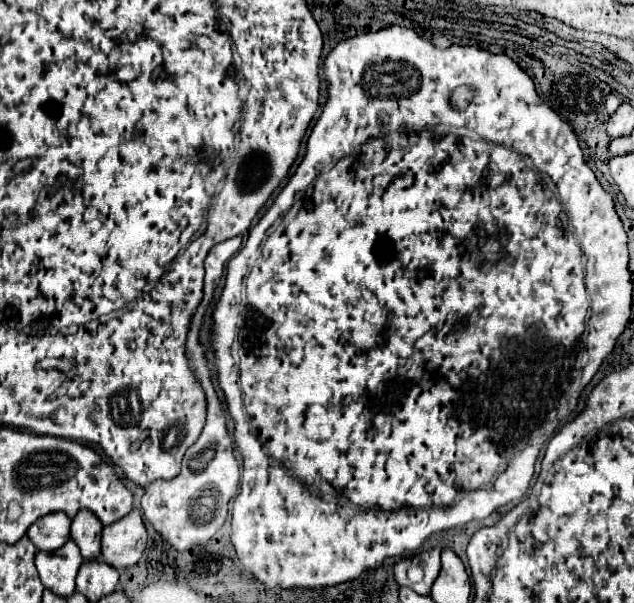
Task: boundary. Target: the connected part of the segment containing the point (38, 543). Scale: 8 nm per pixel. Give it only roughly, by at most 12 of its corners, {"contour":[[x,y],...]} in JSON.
{"contour":[[57,511],[29,527],[39,551],[55,551],[69,541],[71,519]]}

